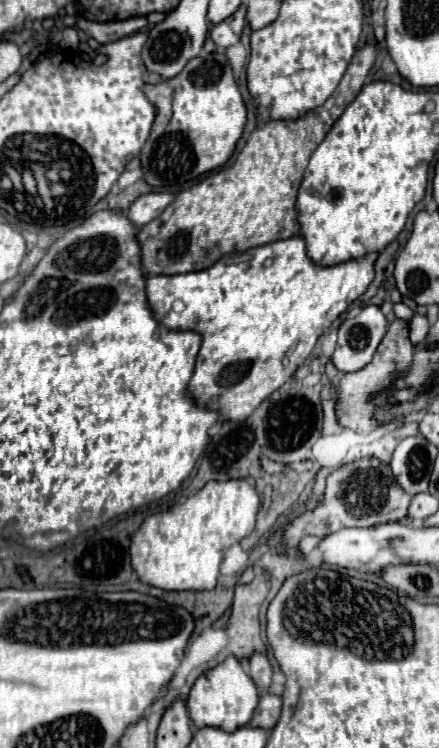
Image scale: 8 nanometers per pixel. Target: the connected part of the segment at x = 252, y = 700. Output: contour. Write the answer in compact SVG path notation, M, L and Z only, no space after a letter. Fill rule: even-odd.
M230 656L222 664L208 670L206 674L202 674L196 680L196 684L190 692L190 698L188 698L188 712L190 712L190 718L196 726L196 730L200 730L204 726L216 726L216 728L222 728L224 732L234 732L250 722L250 718L256 710L256 704L258 704L256 684L242 670L242 664Z

